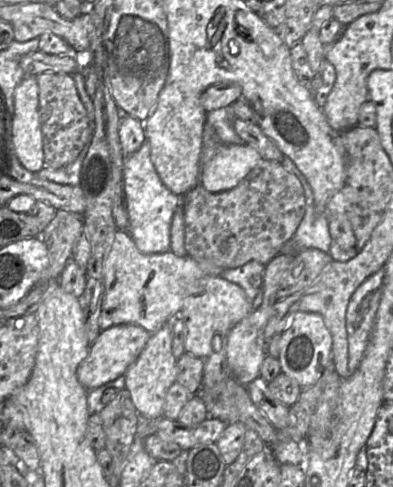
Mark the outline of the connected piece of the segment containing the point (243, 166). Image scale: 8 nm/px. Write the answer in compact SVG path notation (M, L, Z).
M222 144L218 152L202 164L200 185L212 193L235 188L263 158L246 144Z

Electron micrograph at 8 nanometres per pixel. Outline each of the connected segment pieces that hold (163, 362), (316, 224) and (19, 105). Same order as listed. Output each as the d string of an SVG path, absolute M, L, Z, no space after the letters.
M170 323L152 333L145 347L124 374L125 388L129 391L136 410L147 419L163 417L166 394L176 382L177 359L172 353L172 331Z
M284 157L280 163L289 173L294 174L299 179L305 192L305 214L291 240L300 250L316 248L329 253L332 243L332 237L329 233L329 220L325 214L317 215L315 213L311 186L290 158Z
M26 76L15 88L12 143L22 166L37 173L45 165L36 77Z

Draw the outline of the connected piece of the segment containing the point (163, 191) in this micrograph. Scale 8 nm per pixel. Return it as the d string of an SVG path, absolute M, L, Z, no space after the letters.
M147 139L131 155L124 157L123 177L129 234L138 250L144 254L164 253L170 250L171 223L182 197L170 191L158 176L151 159L151 146Z

